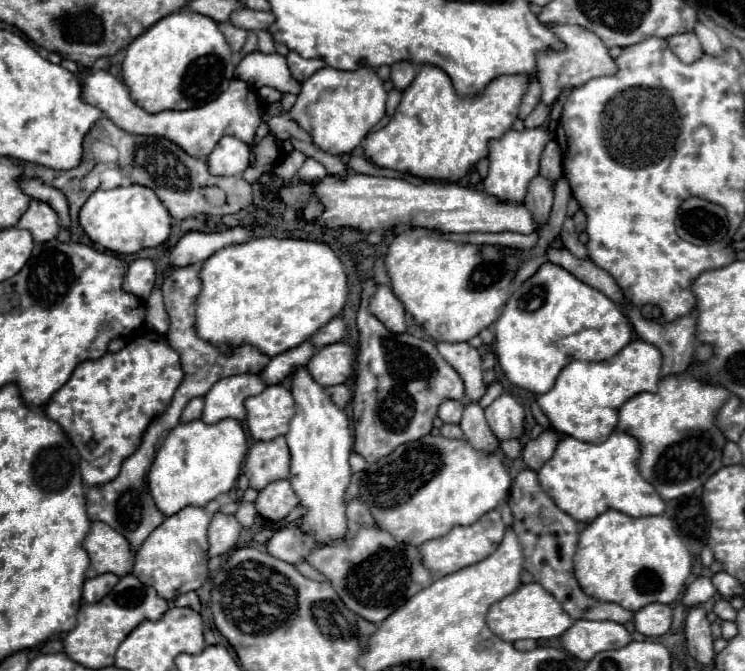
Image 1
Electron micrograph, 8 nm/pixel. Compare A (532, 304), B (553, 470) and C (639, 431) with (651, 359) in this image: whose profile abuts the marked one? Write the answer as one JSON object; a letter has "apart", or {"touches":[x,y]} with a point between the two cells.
{"A":{"touches":[584,361]},"B":{"touches":[590,441]},"C":{"touches":[632,397]}}

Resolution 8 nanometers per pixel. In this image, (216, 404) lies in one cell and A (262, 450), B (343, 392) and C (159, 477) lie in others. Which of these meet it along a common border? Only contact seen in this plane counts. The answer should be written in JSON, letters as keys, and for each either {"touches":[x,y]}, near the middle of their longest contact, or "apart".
{"A":"apart","B":"apart","C":{"touches":[221,419]}}

